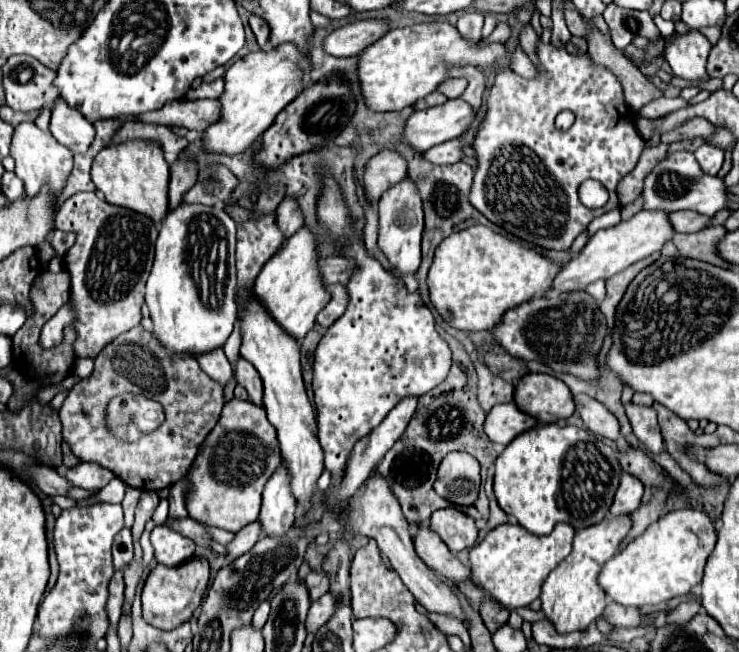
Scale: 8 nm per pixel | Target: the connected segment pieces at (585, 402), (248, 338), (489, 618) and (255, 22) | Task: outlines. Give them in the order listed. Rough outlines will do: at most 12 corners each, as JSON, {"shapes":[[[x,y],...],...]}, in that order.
{"shapes":[[[576,394],[576,410],[590,432],[620,438],[618,418],[588,394]],[[252,294],[240,354],[264,382],[302,516],[324,472],[298,342]],[[490,596],[480,606],[486,628],[494,634],[508,622],[506,610]],[[250,16],[250,28],[258,46],[270,50],[270,28],[262,18]]]}

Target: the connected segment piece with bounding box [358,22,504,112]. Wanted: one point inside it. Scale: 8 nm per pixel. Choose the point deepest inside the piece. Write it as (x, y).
(405, 65)

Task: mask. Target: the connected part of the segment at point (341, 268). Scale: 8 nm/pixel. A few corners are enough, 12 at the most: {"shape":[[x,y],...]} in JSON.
{"shape":[[342,256],[318,260],[322,284],[346,284],[352,266]]}

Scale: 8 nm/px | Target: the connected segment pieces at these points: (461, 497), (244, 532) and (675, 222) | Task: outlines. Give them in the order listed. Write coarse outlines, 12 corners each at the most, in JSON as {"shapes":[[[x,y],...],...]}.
{"shapes":[[[450,452],[434,490],[456,506],[472,506],[480,466],[466,452]],[[260,522],[242,528],[226,546],[236,560],[262,536]],[[692,210],[670,214],[674,232],[704,230],[708,216]]]}

